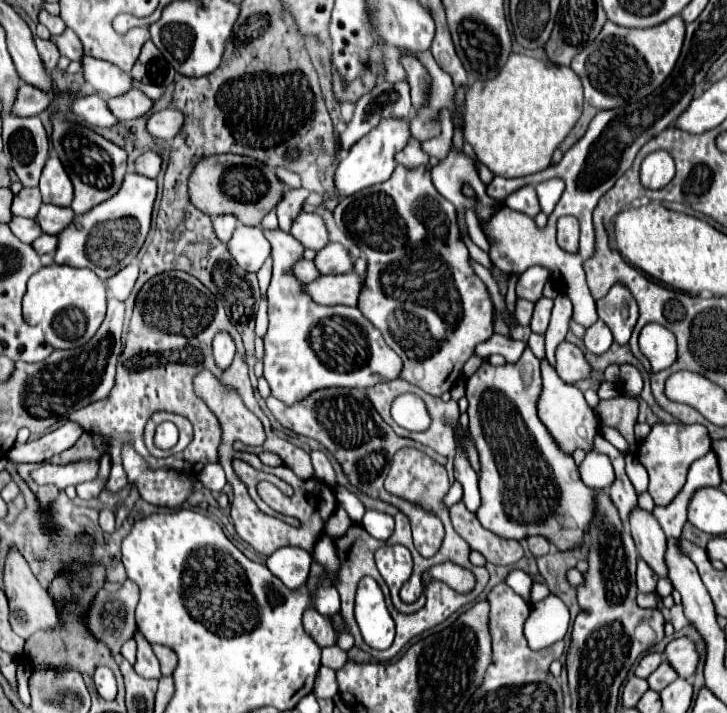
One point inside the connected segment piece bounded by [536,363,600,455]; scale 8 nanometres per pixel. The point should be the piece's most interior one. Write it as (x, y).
(562, 408)

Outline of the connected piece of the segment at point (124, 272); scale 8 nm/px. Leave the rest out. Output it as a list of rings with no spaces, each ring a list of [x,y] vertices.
[[[130,263],[128,267],[120,269],[120,273],[112,275],[110,279],[106,279],[106,287],[110,289],[110,293],[112,293],[116,299],[124,301],[124,299],[130,295],[130,291],[132,291],[136,279],[138,279],[138,265],[136,265],[136,263]]]

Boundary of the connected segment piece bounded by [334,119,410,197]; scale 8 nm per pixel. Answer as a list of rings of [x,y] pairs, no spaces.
[[[382,119],[382,123],[376,129],[372,129],[368,135],[364,135],[348,151],[348,155],[338,163],[336,173],[334,173],[334,185],[340,193],[340,197],[348,197],[370,185],[388,181],[388,177],[392,175],[392,171],[396,167],[394,153],[400,151],[408,143],[408,139],[410,139],[410,131],[408,131],[406,119]]]

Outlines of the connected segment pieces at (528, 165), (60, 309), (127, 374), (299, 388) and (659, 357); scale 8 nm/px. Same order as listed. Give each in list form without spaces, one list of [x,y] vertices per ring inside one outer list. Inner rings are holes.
[[[510,53],[504,69],[492,81],[476,81],[466,91],[464,139],[472,145],[476,159],[500,177],[524,177],[550,165],[550,157],[582,115],[582,83],[570,67],[556,67],[526,55]]]
[[[68,265],[42,267],[28,281],[28,291],[22,299],[22,313],[30,325],[40,325],[46,341],[54,349],[74,349],[88,343],[98,331],[106,315],[106,287],[90,269]]]
[[[164,271],[156,277],[152,277],[148,281],[148,285],[144,285],[138,291],[134,311],[130,317],[126,345],[118,357],[116,383],[114,383],[112,391],[108,393],[108,397],[72,413],[68,419],[78,423],[84,431],[92,431],[92,433],[104,437],[106,445],[108,445],[108,453],[111,453],[112,448],[112,451],[115,451],[112,454],[120,454],[122,445],[128,441],[132,443],[136,452],[143,456],[143,452],[148,452],[143,441],[148,417],[152,417],[154,411],[176,411],[192,421],[194,441],[180,455],[176,455],[176,457],[172,455],[172,457],[160,461],[160,465],[168,465],[172,469],[196,475],[202,471],[204,465],[218,463],[218,445],[220,445],[220,425],[218,425],[216,417],[208,411],[204,401],[200,401],[192,389],[192,377],[202,369],[208,369],[224,385],[236,389],[238,395],[242,397],[244,405],[264,425],[264,431],[266,431],[264,445],[248,447],[248,445],[236,441],[234,449],[250,451],[250,453],[260,453],[264,449],[264,451],[278,453],[282,457],[284,465],[288,465],[300,479],[310,479],[314,473],[310,455],[306,451],[302,451],[300,447],[294,447],[286,439],[276,437],[270,429],[268,417],[262,413],[262,409],[258,407],[258,403],[254,399],[254,391],[252,391],[252,385],[248,379],[248,367],[244,361],[242,339],[240,339],[240,333],[236,331],[236,327],[230,323],[222,301],[216,299],[196,277],[192,277],[190,273],[184,273],[184,271]],[[220,331],[230,333],[230,337],[234,337],[234,343],[236,343],[234,363],[226,371],[220,371],[212,359],[212,339]]]
[[[262,229],[272,245],[272,281],[268,287],[268,333],[264,337],[264,379],[272,395],[284,405],[304,401],[316,389],[348,387],[368,389],[380,381],[392,381],[400,373],[400,357],[384,345],[376,327],[356,307],[324,307],[302,293],[302,283],[288,269],[302,259],[300,241],[282,229]]]
[[[658,323],[647,324],[641,330],[638,342],[642,355],[652,365],[652,371],[662,371],[676,361],[676,337],[664,326]]]

